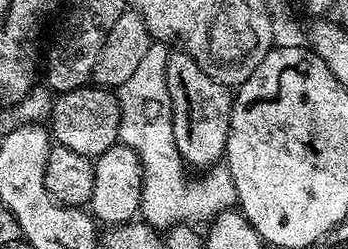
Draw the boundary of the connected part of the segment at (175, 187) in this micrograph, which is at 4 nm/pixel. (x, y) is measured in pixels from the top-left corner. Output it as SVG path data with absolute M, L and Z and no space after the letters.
M151 44L136 73L127 82L117 87L120 104L121 145L132 148L140 156L144 172L142 185L141 217L159 232L165 232L183 224L209 223L215 214L222 214L237 203L238 193L230 171L225 165L215 164L205 171L203 178L190 179L188 167L182 160L174 139L172 108L166 83L166 59L168 50L165 45Z

